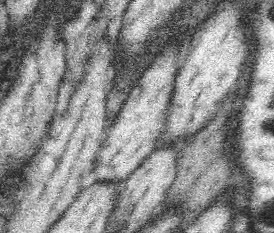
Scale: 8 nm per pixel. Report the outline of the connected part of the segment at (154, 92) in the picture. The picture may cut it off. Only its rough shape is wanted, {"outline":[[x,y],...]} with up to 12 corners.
{"outline":[[162,49],[106,130],[95,184],[119,187],[156,149],[181,55]]}

